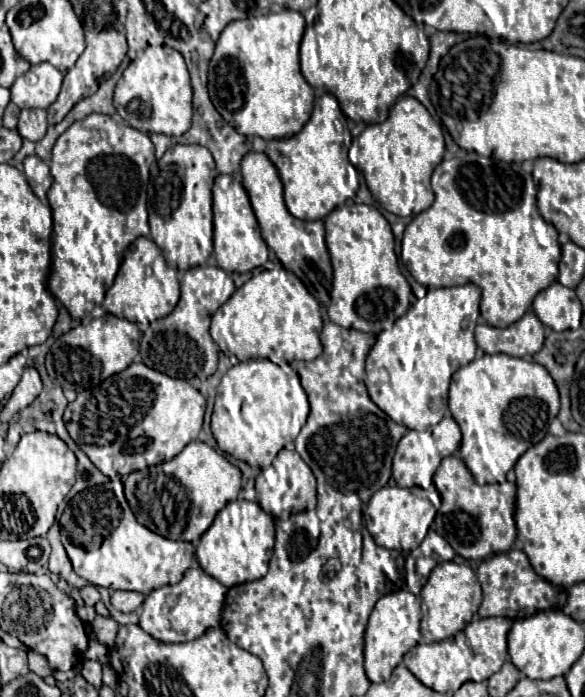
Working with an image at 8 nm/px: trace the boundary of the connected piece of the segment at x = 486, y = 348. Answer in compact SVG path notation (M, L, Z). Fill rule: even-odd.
M528 311L506 329L492 325L476 327L476 343L484 353L506 353L512 357L532 357L544 345L544 325L536 313Z

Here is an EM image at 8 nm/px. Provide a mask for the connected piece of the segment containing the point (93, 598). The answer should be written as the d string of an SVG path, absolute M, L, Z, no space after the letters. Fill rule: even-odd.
M86 585L84 589L80 589L80 595L82 595L86 605L96 605L100 601L100 593L98 593L98 589L94 585Z

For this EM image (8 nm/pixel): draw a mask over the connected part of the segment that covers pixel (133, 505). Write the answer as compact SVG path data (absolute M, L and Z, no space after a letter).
M202 441L188 443L182 453L178 453L174 459L170 459L166 463L160 463L156 467L148 467L144 471L130 473L124 483L124 493L130 503L130 509L144 527L148 527L150 531L160 533L168 539L190 541L192 545L198 545L202 533L212 525L218 511L222 511L226 507L226 503L234 501L238 497L240 489L242 489L240 487L240 469L236 465L232 465L216 449L208 447Z

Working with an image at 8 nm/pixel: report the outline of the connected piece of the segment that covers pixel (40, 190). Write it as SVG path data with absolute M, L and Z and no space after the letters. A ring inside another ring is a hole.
M30 155L24 159L24 175L28 177L28 183L36 197L46 203L46 193L52 185L52 173L48 163L36 155Z

